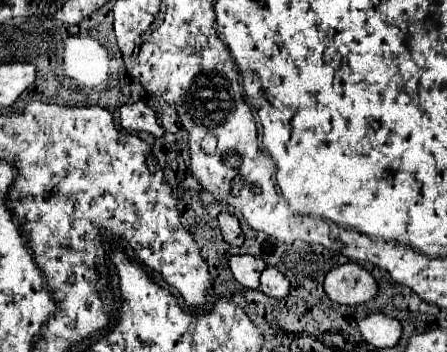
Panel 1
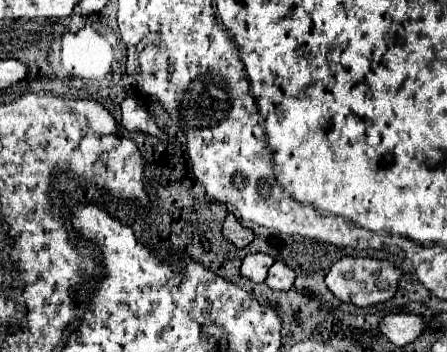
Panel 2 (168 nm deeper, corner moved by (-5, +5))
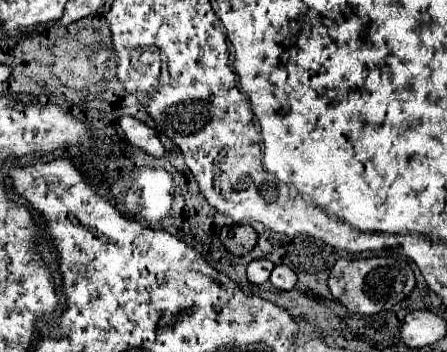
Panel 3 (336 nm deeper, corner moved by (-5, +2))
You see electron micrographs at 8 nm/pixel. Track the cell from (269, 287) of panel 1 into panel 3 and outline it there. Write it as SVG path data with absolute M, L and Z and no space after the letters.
M277 265L277 267L273 269L269 281L271 281L271 285L277 287L277 289L291 291L291 289L295 287L295 283L297 283L297 277L295 277L295 273L293 273L287 265Z

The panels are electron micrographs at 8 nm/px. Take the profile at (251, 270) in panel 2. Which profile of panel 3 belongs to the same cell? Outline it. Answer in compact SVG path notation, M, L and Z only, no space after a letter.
M259 259L259 261L251 261L247 265L247 279L253 283L253 285L261 285L265 281L269 281L269 275L273 271L273 263L271 261L265 261L265 259Z

